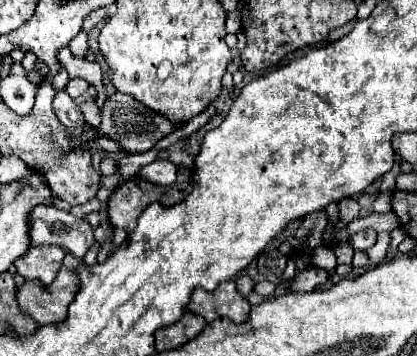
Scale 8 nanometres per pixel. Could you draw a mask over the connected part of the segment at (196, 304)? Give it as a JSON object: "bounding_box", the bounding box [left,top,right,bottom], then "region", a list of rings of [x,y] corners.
{"bounding_box":[187,281,249,323],"region":[[[225,281],[217,287],[217,291],[207,293],[205,289],[195,289],[191,301],[187,303],[187,311],[201,315],[207,323],[217,317],[227,317],[233,323],[243,323],[249,315],[249,301],[237,293],[235,281]]]}

